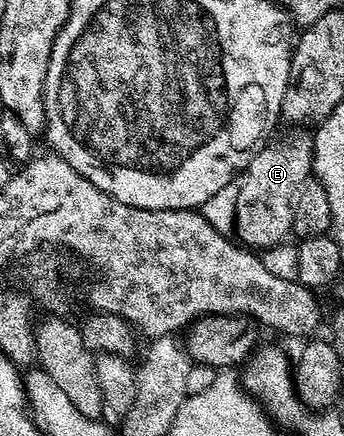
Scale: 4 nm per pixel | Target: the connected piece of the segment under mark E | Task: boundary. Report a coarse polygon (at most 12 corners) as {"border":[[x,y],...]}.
{"border":[[306,130],[264,145],[238,180],[233,235],[244,248],[291,235],[312,178]]}

